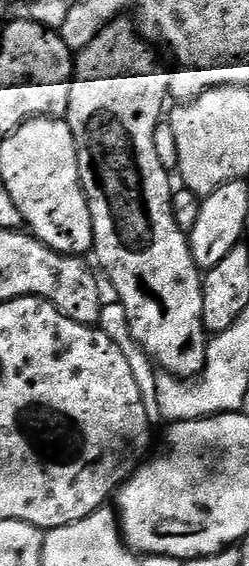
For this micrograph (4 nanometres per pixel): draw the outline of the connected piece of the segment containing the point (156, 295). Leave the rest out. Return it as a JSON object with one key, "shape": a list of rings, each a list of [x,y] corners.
{"shape":[[[123,16],[120,18],[114,19],[114,21],[109,22],[96,36],[96,40],[92,40],[92,44],[88,44],[84,49],[77,51],[75,60],[74,60],[74,79],[72,80],[72,92],[70,93],[70,103],[68,104],[68,112],[66,113],[66,118],[70,123],[70,127],[72,128],[72,132],[74,133],[74,139],[76,140],[76,144],[78,145],[78,167],[80,168],[80,180],[82,181],[82,191],[86,194],[86,199],[88,200],[88,208],[90,209],[90,215],[92,216],[92,228],[94,229],[94,248],[92,251],[93,257],[98,257],[98,262],[102,265],[101,273],[104,275],[106,273],[106,278],[108,281],[114,285],[114,290],[118,293],[118,298],[122,301],[122,306],[126,309],[126,326],[130,329],[130,334],[132,337],[138,341],[138,346],[140,349],[143,350],[144,353],[147,354],[150,358],[155,358],[156,361],[159,362],[161,369],[165,371],[167,374],[175,374],[177,378],[183,380],[193,380],[201,374],[202,369],[206,367],[206,344],[208,341],[208,335],[206,329],[204,328],[204,296],[202,295],[202,279],[204,277],[203,271],[199,270],[198,265],[196,264],[196,260],[192,256],[192,252],[190,251],[190,240],[187,234],[187,231],[182,230],[180,228],[180,224],[176,224],[176,216],[172,212],[172,200],[174,199],[174,190],[172,189],[172,185],[170,186],[170,178],[172,178],[171,171],[166,170],[164,168],[164,164],[160,162],[159,157],[156,154],[156,145],[155,145],[155,133],[156,128],[159,122],[163,121],[164,118],[164,111],[167,109],[166,106],[166,98],[169,99],[171,97],[170,93],[170,79],[172,77],[171,71],[168,69],[165,70],[164,67],[158,63],[158,58],[154,55],[154,50],[149,41],[140,33],[139,27],[135,25],[133,21],[130,23],[131,19],[129,17]]]}

